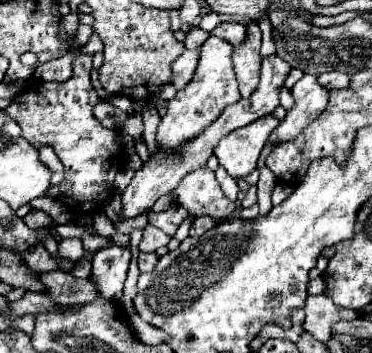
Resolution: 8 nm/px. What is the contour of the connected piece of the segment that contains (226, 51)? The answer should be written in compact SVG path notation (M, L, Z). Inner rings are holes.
M210 36L202 44L200 50L202 50L200 62L198 62L194 78L190 80L190 84L186 88L178 90L178 94L168 102L168 112L164 114L164 118L158 126L158 134L156 134L158 150L160 148L176 150L182 142L200 134L200 130L204 130L210 122L214 122L226 106L240 100L238 82L236 82L236 74L234 74L234 66L232 66L234 46L218 36Z

